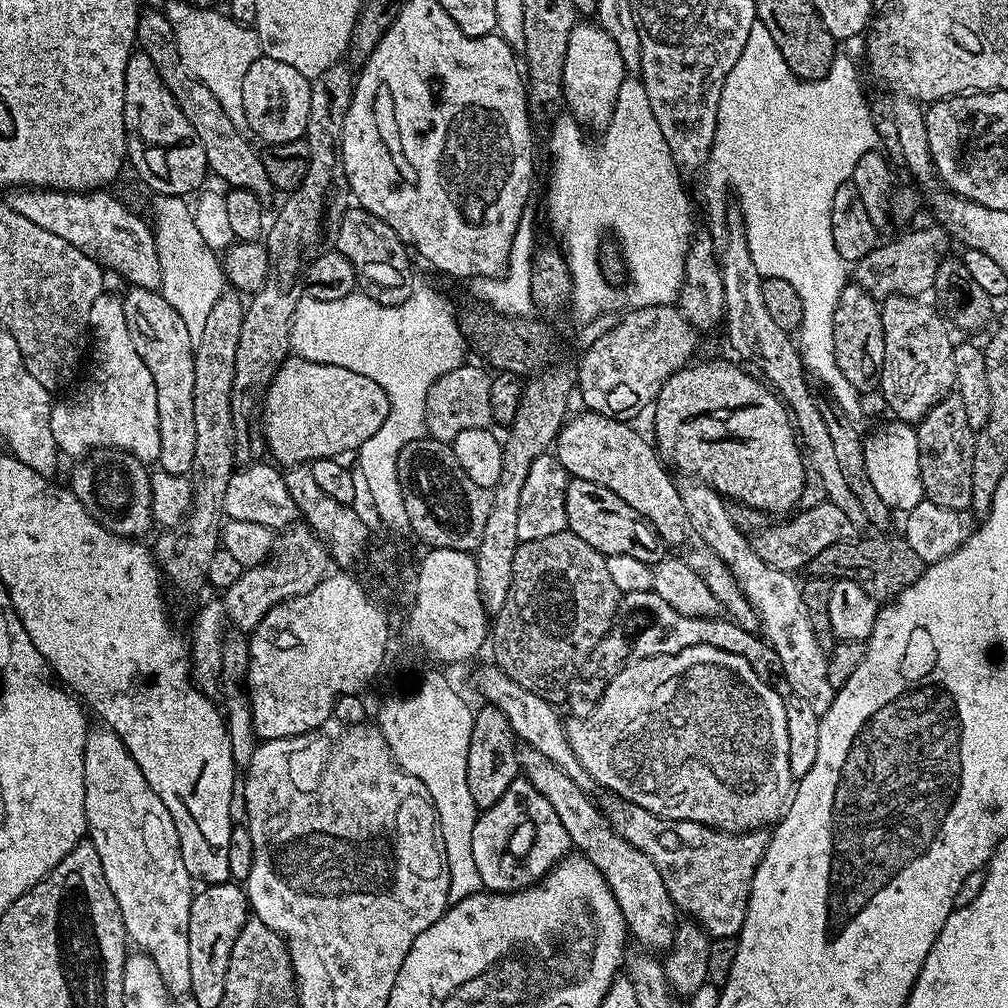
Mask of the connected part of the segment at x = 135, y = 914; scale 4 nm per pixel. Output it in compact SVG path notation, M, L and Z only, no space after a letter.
M107 726L93 727L86 738L84 747L84 789L86 790L86 822L88 823L87 839L91 840L94 850L98 850L98 858L102 858L102 870L106 874L106 882L110 882L110 890L114 890L114 899L118 902L118 910L122 910L122 922L126 926L126 934L133 945L136 944L143 955L149 956L158 968L158 974L162 974L162 982L168 988L173 996L180 998L190 993L190 906L194 895L194 881L192 876L186 870L186 862L182 862L182 850L178 842L178 830L174 830L174 818L170 818L170 810L162 806L162 798L154 794L150 782L138 770L138 762L126 750L122 738L114 734L111 728Z

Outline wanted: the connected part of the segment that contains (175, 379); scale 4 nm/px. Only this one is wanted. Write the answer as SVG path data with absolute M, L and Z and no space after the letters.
M135 286L127 290L122 299L130 338L134 338L134 350L146 362L146 370L154 374L154 390L158 390L158 468L187 477L194 466L194 342L178 310L159 291Z

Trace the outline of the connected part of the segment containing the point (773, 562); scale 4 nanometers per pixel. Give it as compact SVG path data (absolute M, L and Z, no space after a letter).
M821 502L813 508L806 509L805 512L799 512L781 519L784 520L781 524L772 524L769 528L762 529L754 536L754 547L762 562L793 574L799 573L799 568L800 571L807 569L810 558L814 558L814 554L820 553L821 550L826 550L826 546L834 546L834 542L849 539L854 528L854 521L846 518L846 514L838 510L838 506L827 502Z

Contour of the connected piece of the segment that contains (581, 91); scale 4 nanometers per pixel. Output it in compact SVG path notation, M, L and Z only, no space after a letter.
M577 22L570 34L570 46L566 48L566 66L564 67L564 98L568 104L567 111L574 117L576 123L585 129L597 128L603 130L612 121L612 115L618 102L618 90L626 79L626 69L622 62L622 54L618 54L618 46L606 30L602 30L599 23L584 24Z

